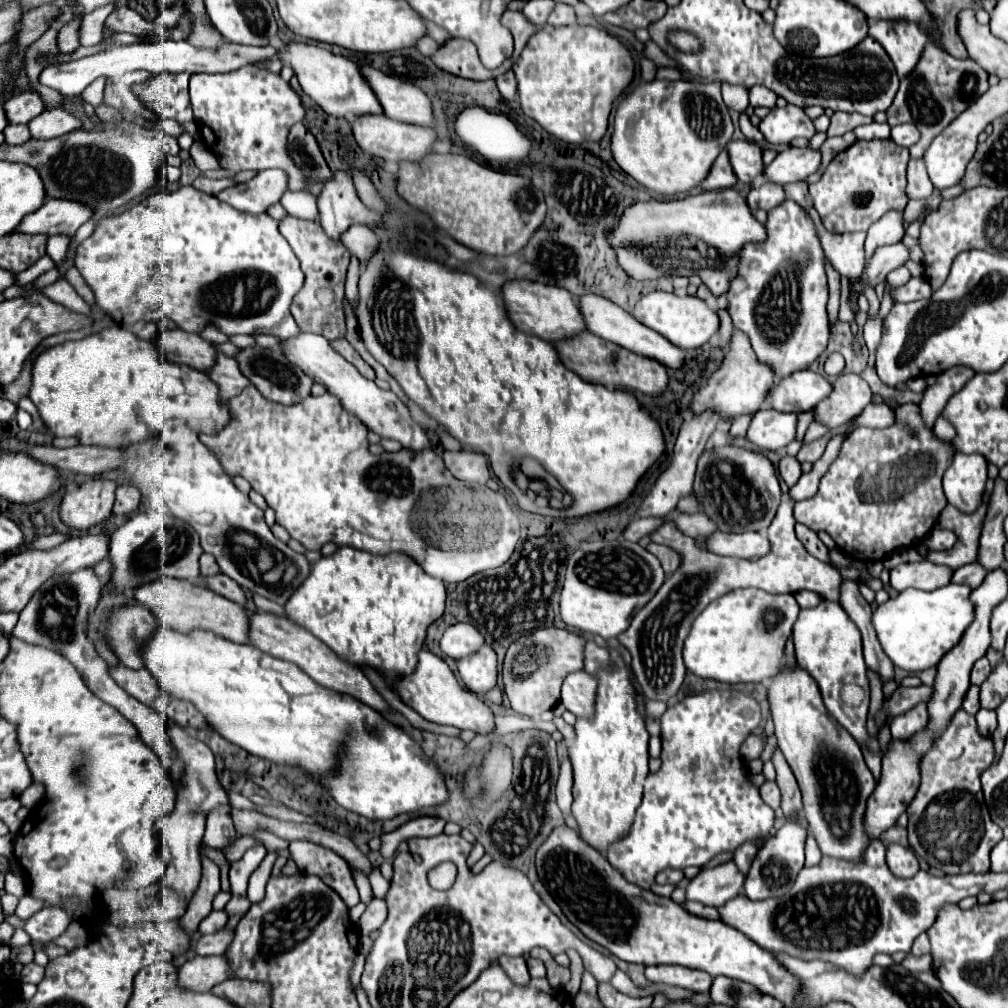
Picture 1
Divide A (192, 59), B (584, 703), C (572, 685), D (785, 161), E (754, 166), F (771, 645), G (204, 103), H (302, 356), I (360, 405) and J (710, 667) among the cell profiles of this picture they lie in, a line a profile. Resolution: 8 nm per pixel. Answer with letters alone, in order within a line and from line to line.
A
B C
D
E
F J
G
H I

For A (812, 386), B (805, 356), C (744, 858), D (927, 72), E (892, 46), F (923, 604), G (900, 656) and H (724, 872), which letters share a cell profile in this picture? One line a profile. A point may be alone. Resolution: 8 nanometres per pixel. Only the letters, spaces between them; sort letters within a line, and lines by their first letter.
A
B
C
D
E
F G
H

